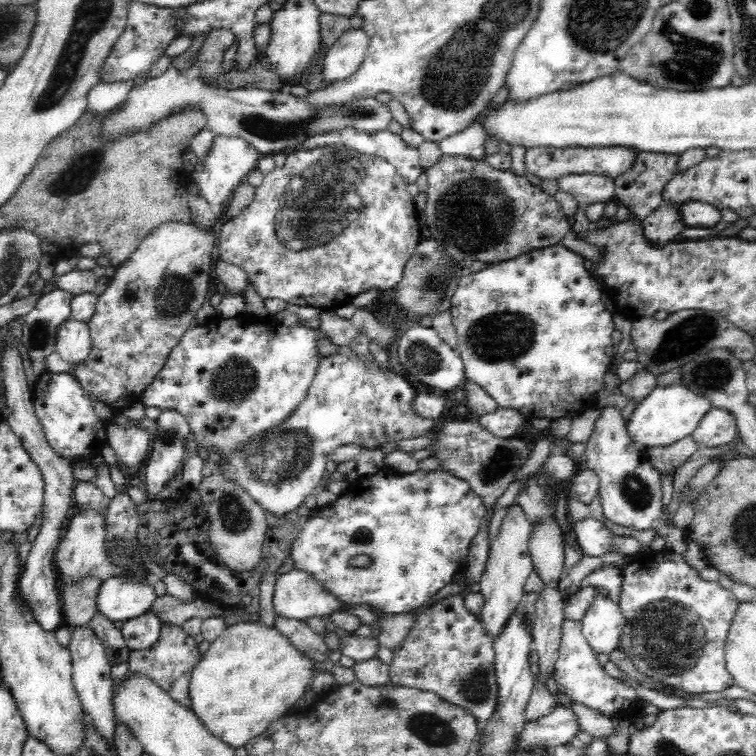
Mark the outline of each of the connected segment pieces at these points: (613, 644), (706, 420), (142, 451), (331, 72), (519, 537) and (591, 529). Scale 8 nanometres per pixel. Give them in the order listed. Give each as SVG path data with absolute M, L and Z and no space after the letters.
M598 594L581 618L581 629L594 653L609 656L614 649L619 648L625 622L619 606L608 597Z
M712 407L700 419L699 425L692 431L692 440L697 448L716 448L728 445L737 439L736 421L726 410Z
M116 422L107 425L107 444L116 451L118 467L129 476L128 469L144 462L151 454L150 432L143 427L120 427Z
M364 29L347 30L323 56L323 80L327 85L352 76L364 60L368 35Z
M514 503L510 514L506 516L502 524L500 533L491 540L488 562L479 582L480 594L484 597L484 605L478 617L483 622L483 626L486 627L487 634L492 638L492 642L501 633L509 616L516 610L519 601L526 593L523 586L534 569L529 549L529 536L532 529L533 525L528 522L527 514L524 513L520 505Z
M593 517L577 522L572 526L576 535L576 543L586 556L598 558L607 552L634 554L640 551L640 543L634 537L616 536L612 534L602 522Z

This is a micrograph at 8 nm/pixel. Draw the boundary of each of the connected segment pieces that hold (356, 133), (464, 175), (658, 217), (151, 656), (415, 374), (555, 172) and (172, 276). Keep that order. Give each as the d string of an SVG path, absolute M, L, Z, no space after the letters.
M352 127L328 130L326 133L314 134L314 136L304 138L302 142L299 142L299 144L293 148L298 150L312 150L320 146L328 145L341 145L342 147L354 149L360 154L383 158L389 163L392 163L392 166L395 166L397 173L400 174L407 184L414 184L416 180L418 180L418 176L424 172L422 167L420 167L418 149L408 145L399 134L394 134L388 129L376 132L354 130Z
M442 155L441 159L435 165L432 165L427 171L425 171L425 174L427 176L428 189L427 205L423 212L424 216L426 216L426 226L430 233L429 238L434 239L448 257L456 260L461 265L469 264L475 260L480 260L480 262L487 262L489 264L509 261L517 256L526 254L531 250L538 250L561 244L563 238L571 231L568 217L560 210L558 201L554 196L547 194L541 187L532 185L532 183L530 183L525 177L520 177L512 173L511 170L502 171L490 167L490 165L488 165L483 159L474 160L464 158L464 156Z
M662 203L642 222L644 238L657 247L675 242L684 228L679 203Z
M162 622L158 640L146 650L135 650L131 652L128 660L128 675L147 675L149 679L156 682L160 689L167 691L170 698L175 699L180 705L192 708L189 697L189 684L192 671L198 666L203 658L198 645L193 637L188 636L181 628Z
M414 324L408 330L405 330L397 341L400 364L412 381L438 388L445 393L454 392L463 382L467 381L464 360L460 357L460 354L452 350L450 346L446 345L446 342L438 337L434 328Z
M539 146L526 149L524 166L526 172L537 176L540 180L558 180L564 175L599 174L605 177L616 178L630 168L634 156L638 151L629 147L564 147Z
M165 222L146 236L130 258L115 269L115 275L98 297L95 313L88 322L92 352L85 362L74 365L73 376L90 398L98 398L113 410L124 410L141 401L144 390L164 369L168 356L191 328L196 313L208 298L212 250L216 240L212 230L208 231L197 223Z

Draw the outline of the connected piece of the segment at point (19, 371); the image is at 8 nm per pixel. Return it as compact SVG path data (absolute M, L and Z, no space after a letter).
M16 348L6 350L2 354L2 372L4 372L2 382L6 386L5 405L9 410L6 421L10 423L11 429L19 437L20 442L23 442L24 450L27 450L31 460L39 467L44 481L43 506L40 512L42 522L40 522L39 532L32 542L27 559L23 564L23 570L18 580L18 591L23 597L23 603L31 608L35 621L39 622L44 630L54 631L63 624L62 599L61 596L58 596L58 574L55 572L54 559L66 524L75 509L73 490L77 482L73 477L74 466L70 460L54 453L54 449L45 437L43 426L40 424L32 403L32 391L26 386L22 358Z

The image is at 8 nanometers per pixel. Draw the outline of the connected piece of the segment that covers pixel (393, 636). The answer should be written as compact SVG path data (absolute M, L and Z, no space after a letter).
M414 610L412 613L400 613L389 615L378 613L377 622L380 628L380 635L377 641L380 645L386 646L391 651L395 651L404 642L405 636L409 633L413 623L416 622L417 616L422 612Z

